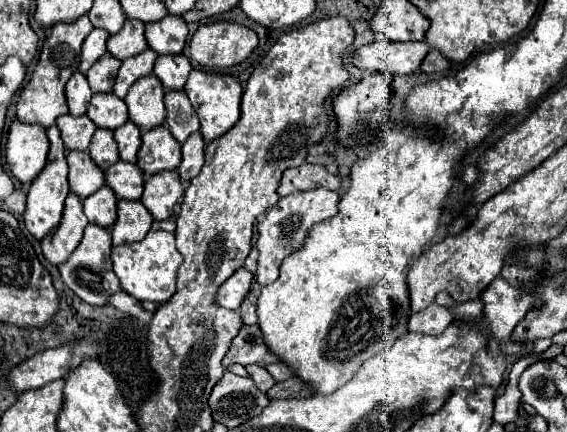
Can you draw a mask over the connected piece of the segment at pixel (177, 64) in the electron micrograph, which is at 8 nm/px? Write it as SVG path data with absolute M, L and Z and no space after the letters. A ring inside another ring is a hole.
M167 54L167 56L159 56L157 58L153 74L161 80L165 90L183 90L191 70L193 68L191 68L187 56L183 56L183 54L169 56Z

